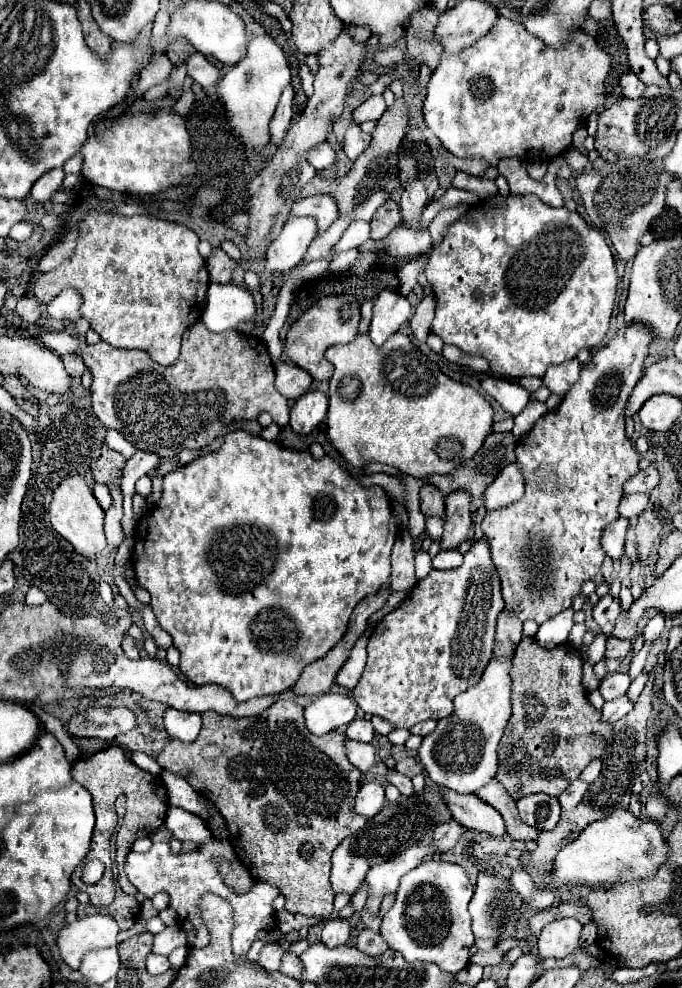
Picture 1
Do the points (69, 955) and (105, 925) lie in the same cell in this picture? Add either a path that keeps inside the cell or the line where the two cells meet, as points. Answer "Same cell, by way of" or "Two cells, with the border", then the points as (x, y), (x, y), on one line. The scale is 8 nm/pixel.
Same cell, by way of (86, 942)

